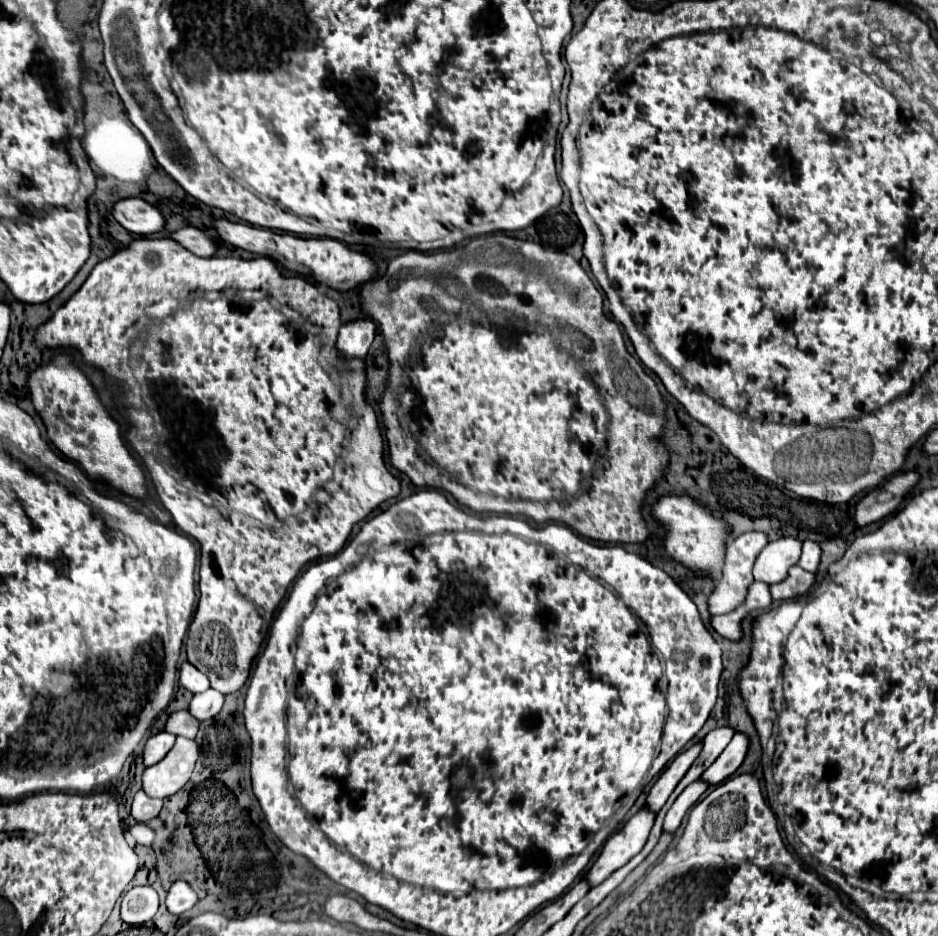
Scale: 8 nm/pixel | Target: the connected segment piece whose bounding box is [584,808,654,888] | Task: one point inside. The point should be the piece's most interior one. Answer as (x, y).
(621, 847)

